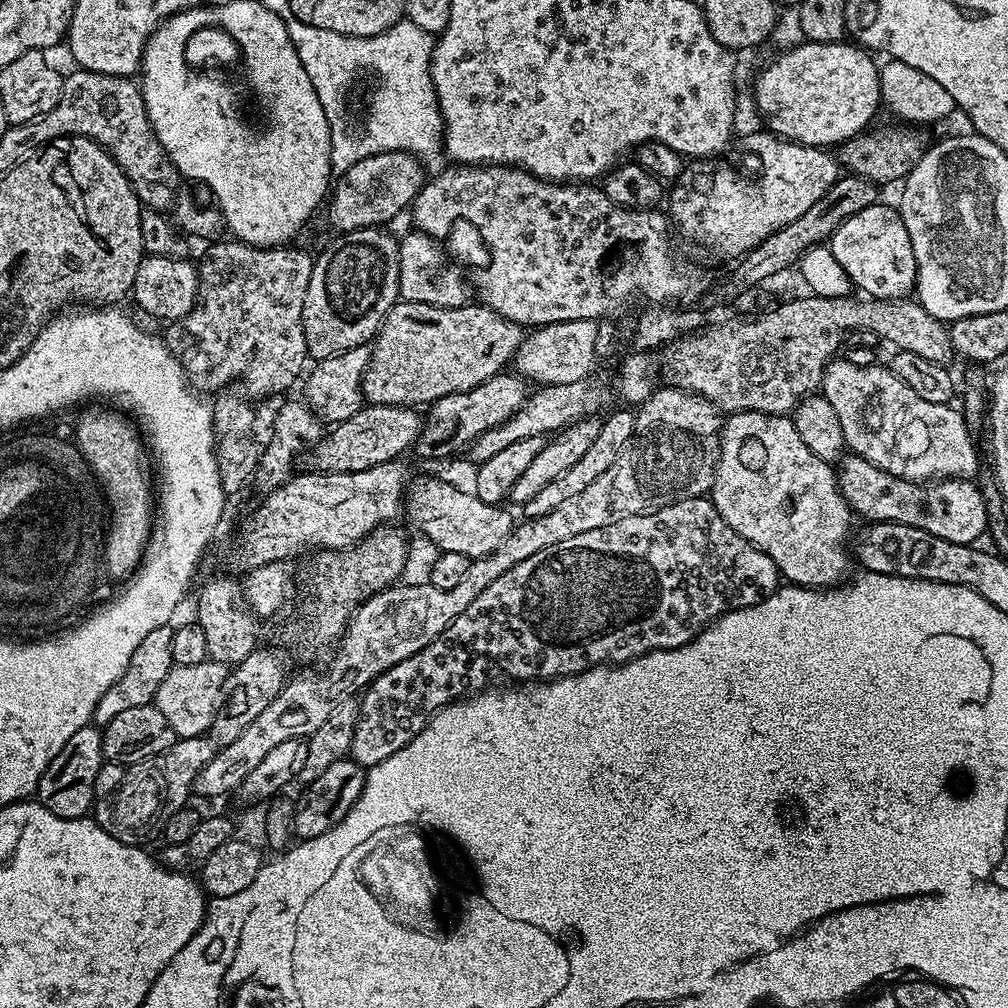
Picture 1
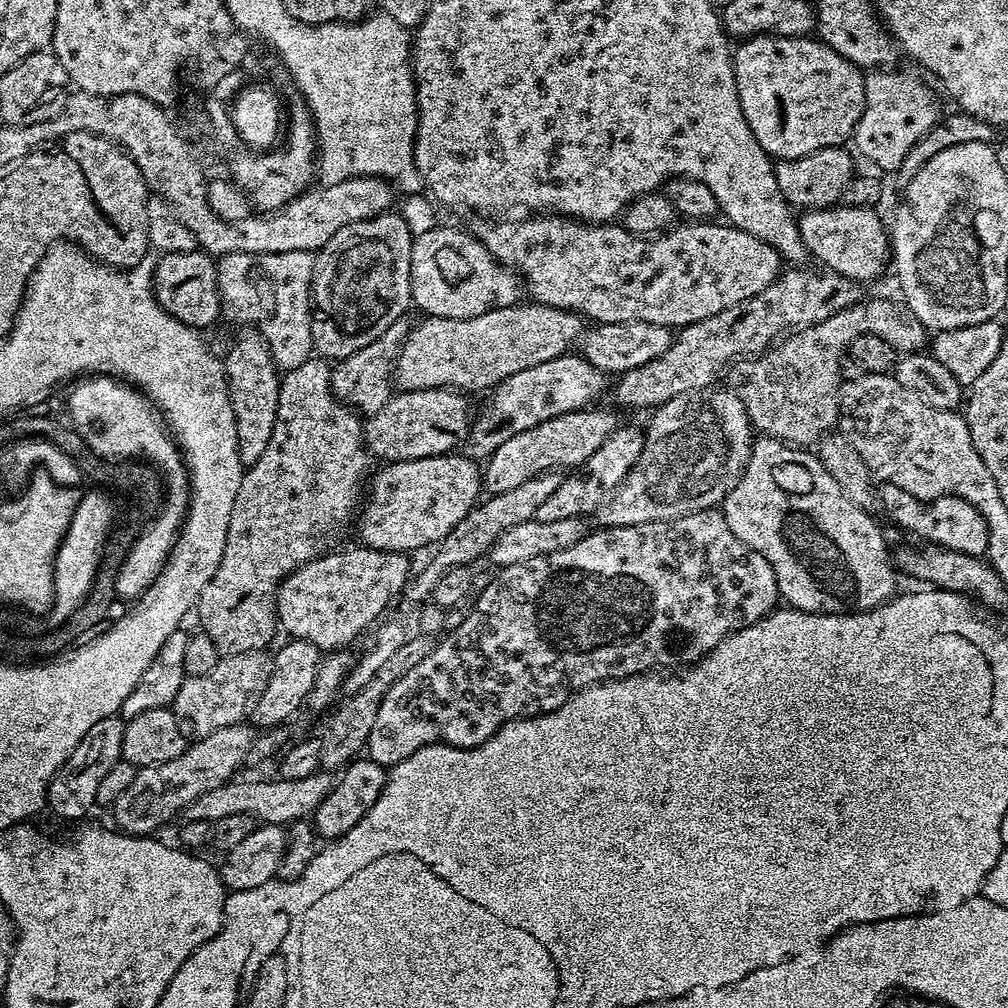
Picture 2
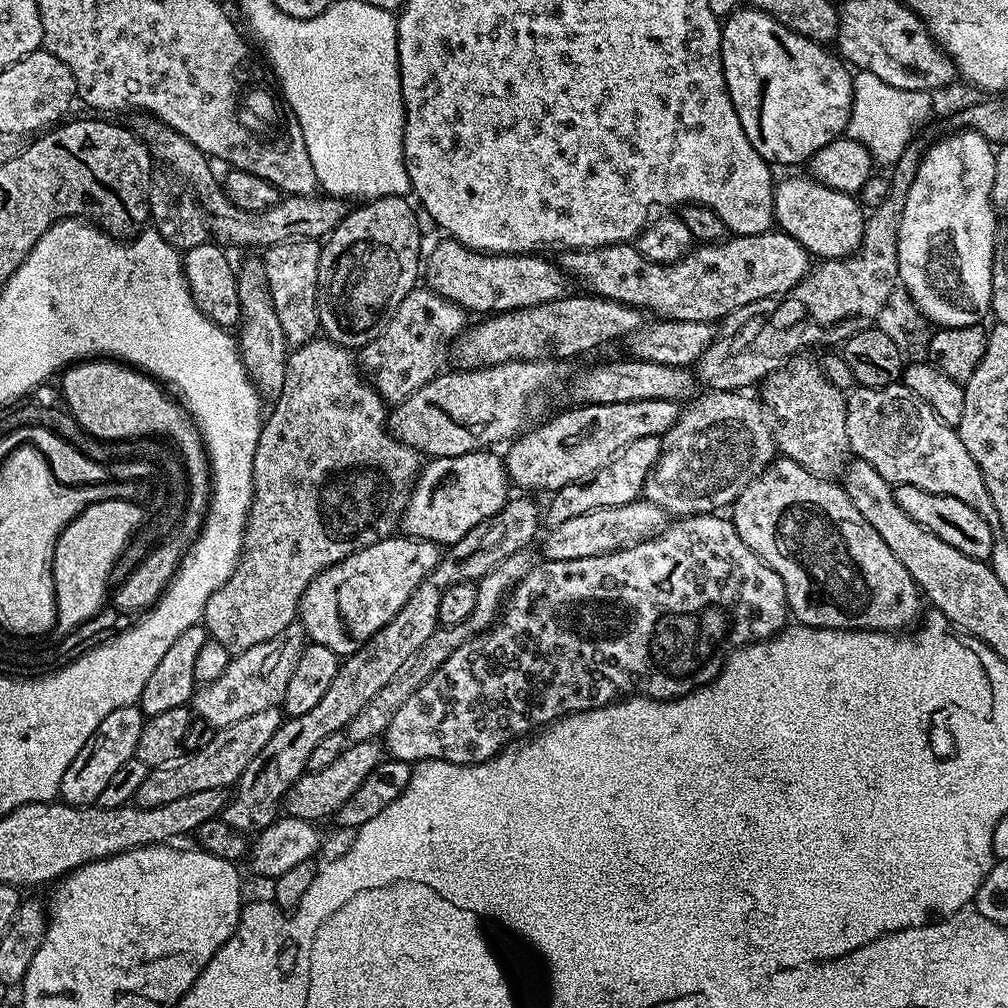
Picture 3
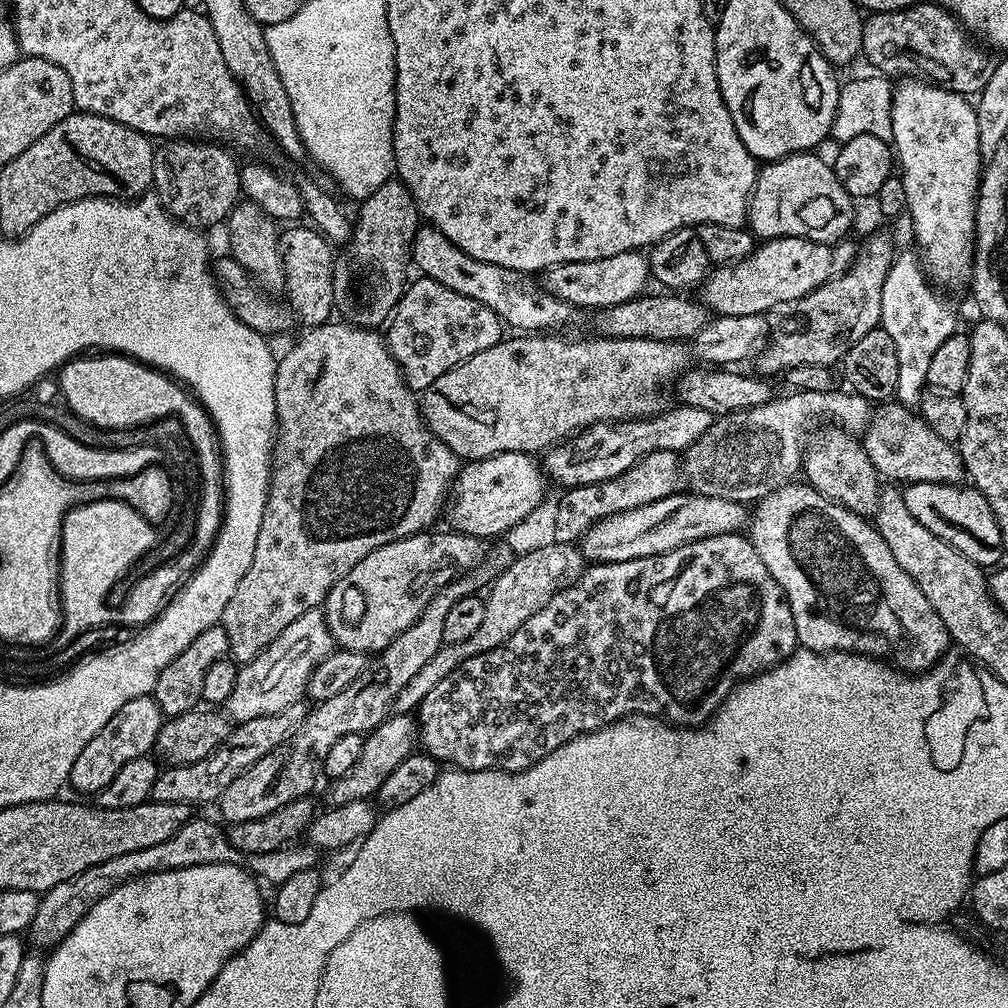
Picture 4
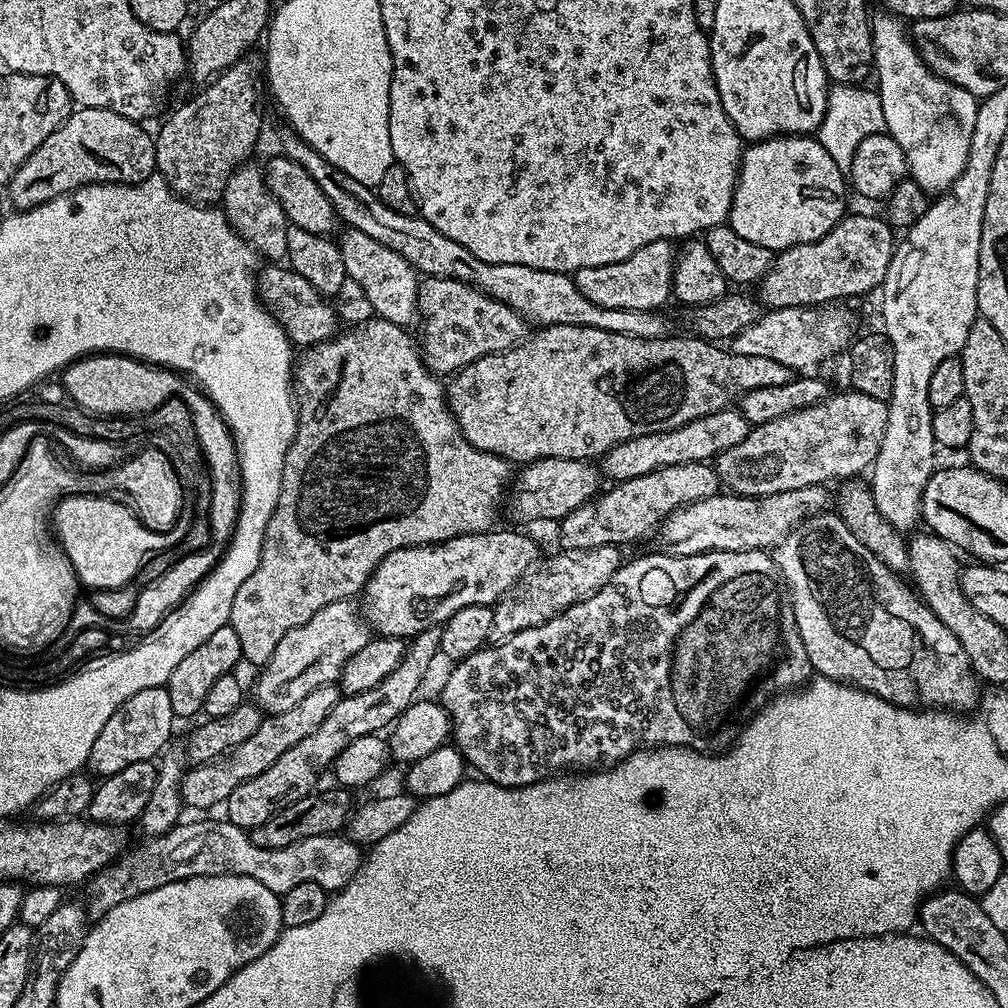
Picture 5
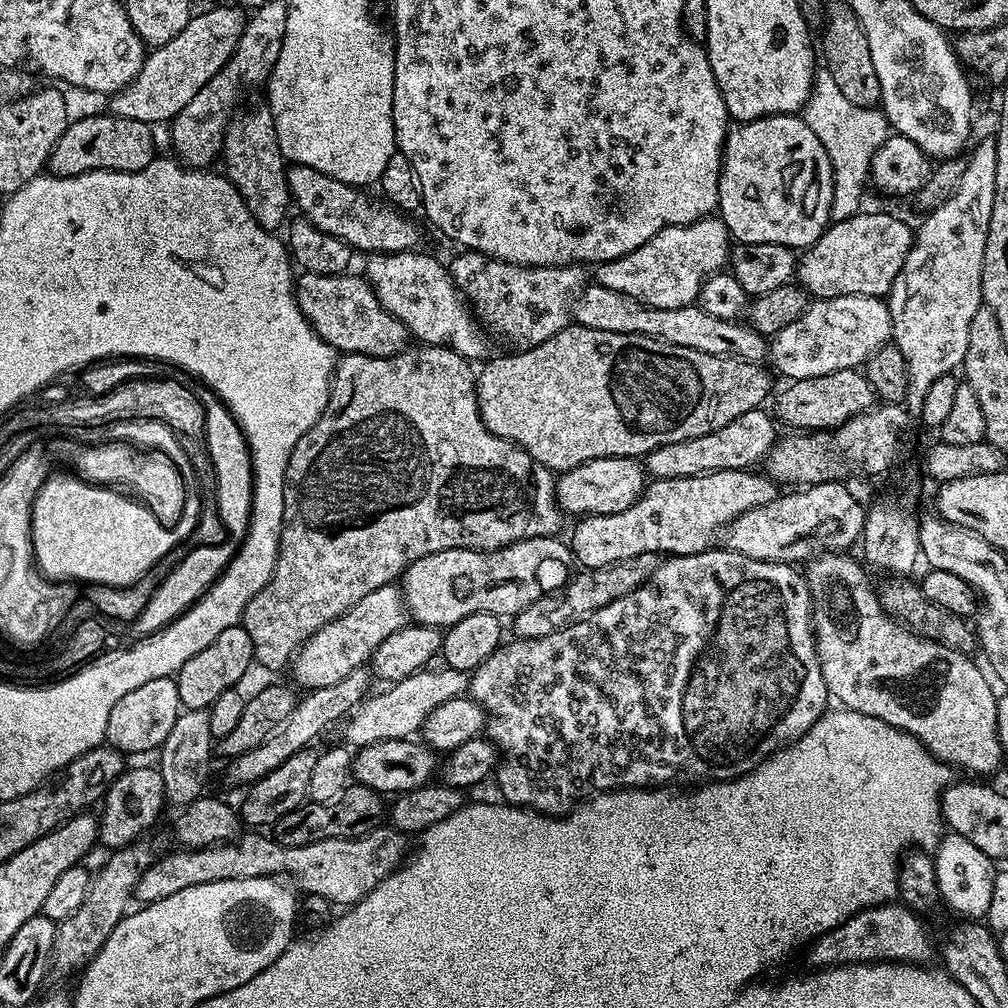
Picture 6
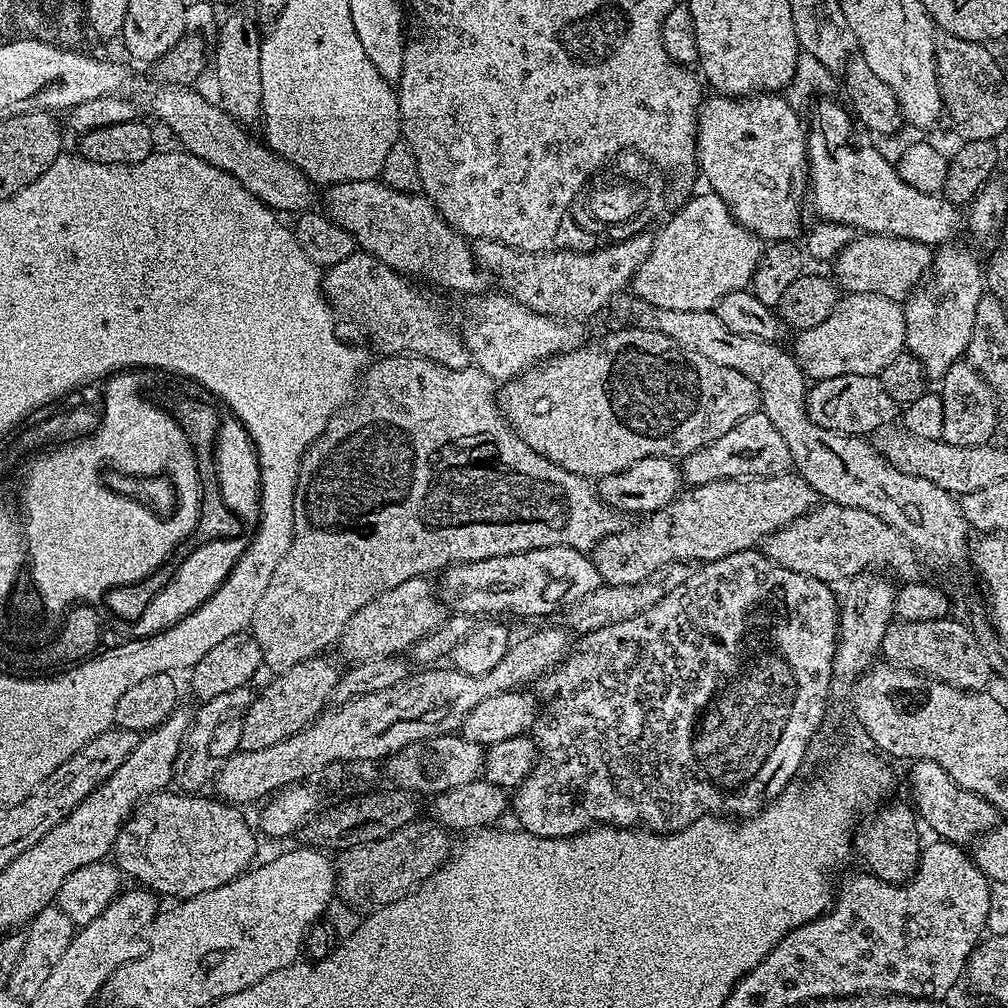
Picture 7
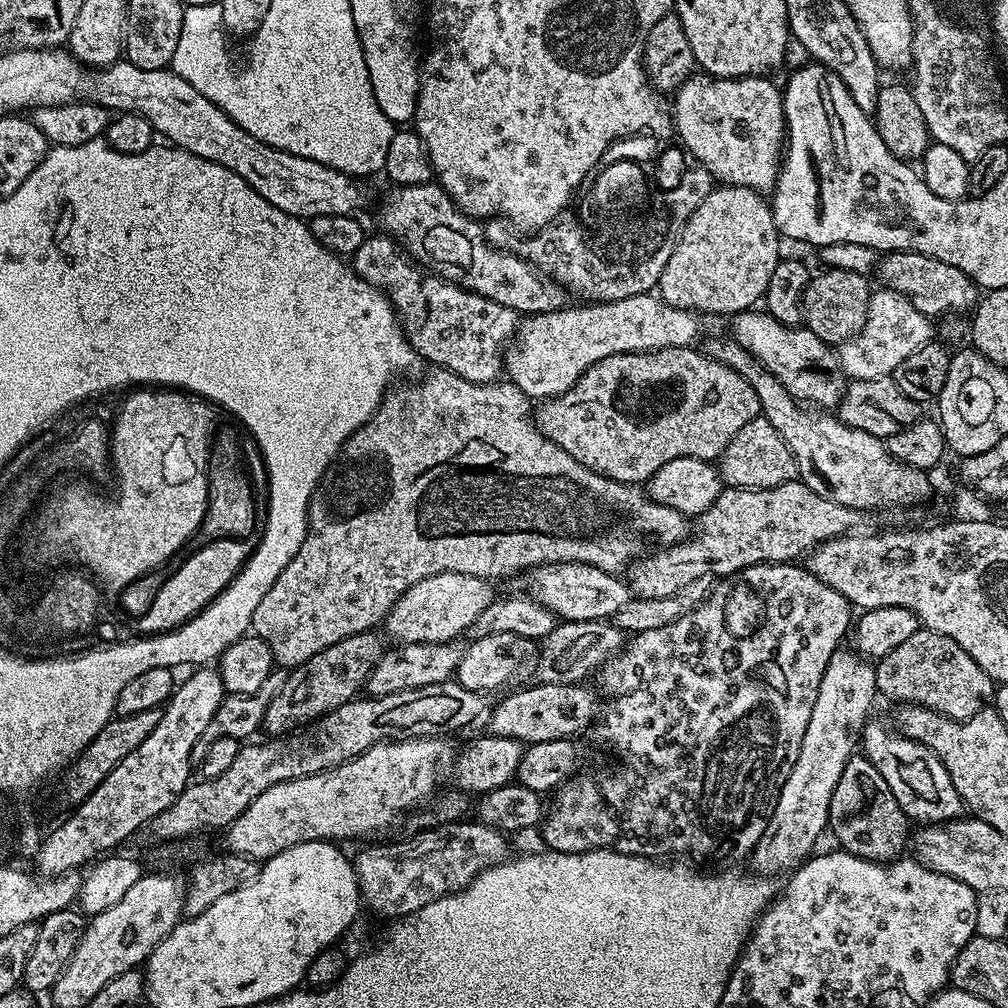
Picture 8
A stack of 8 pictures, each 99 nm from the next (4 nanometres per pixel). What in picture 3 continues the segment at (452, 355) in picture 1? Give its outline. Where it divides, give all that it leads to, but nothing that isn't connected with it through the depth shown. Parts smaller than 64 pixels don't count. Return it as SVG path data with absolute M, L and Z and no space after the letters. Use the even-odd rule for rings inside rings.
M569 294L554 302L542 302L538 306L519 308L513 312L502 312L489 315L481 324L473 323L460 333L454 344L454 356L461 369L489 368L511 360L539 360L541 362L556 362L552 360L568 360L571 356L584 356L611 340L623 341L632 332L645 327L646 316L643 311L629 304L614 302L607 296Z

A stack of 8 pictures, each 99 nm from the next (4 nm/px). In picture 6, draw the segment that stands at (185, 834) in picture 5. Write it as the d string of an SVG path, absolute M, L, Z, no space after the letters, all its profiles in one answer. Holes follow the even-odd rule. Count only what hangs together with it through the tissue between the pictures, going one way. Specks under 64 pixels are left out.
M376 826L364 836L326 838L302 846L280 845L271 835L260 835L264 834L248 830L235 842L178 850L180 852L172 852L169 856L161 855L138 878L135 899L140 899L141 905L153 904L162 898L170 898L170 894L178 894L178 890L186 890L186 886L259 876L293 876L304 887L305 893L321 895L336 906L351 906L366 898L366 894L370 894L378 882L396 871L410 852L409 837L391 826Z

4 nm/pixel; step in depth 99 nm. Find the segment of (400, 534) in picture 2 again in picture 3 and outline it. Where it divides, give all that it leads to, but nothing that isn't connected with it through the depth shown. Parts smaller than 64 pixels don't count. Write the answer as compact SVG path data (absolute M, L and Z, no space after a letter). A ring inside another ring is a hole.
M481 450L467 452L461 456L437 456L429 459L420 469L420 475L417 476L416 484L412 488L412 497L404 511L403 535L429 540L441 546L451 546L466 534L470 534L474 526L486 522L494 514L501 512L510 499L508 493L510 481L503 459L494 453L492 450Z

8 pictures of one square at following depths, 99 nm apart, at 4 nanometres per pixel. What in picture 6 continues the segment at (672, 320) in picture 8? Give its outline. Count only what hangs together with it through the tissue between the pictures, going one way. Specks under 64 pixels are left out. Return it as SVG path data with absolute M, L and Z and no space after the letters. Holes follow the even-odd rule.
M421 250L411 252L374 252L362 269L376 297L388 313L406 326L411 337L421 345L449 347L470 361L487 359L490 346L485 331L479 326L471 307L463 298L447 267Z

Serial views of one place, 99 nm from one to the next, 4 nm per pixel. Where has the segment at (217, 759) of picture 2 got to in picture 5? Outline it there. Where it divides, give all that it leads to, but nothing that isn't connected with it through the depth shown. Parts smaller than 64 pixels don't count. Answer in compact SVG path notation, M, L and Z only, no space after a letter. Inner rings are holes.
M335 683L322 685L318 689L310 691L310 694L303 698L296 708L286 710L284 713L274 713L265 715L260 721L258 730L242 742L233 752L227 756L221 756L218 760L213 760L210 764L198 764L189 767L184 773L180 783L180 796L184 799L185 805L192 808L212 808L215 804L223 805L250 778L258 778L262 770L269 766L274 766L290 746L297 742L302 742L302 738L314 734L322 722L326 722L326 714L334 710L334 706L340 700L342 693Z

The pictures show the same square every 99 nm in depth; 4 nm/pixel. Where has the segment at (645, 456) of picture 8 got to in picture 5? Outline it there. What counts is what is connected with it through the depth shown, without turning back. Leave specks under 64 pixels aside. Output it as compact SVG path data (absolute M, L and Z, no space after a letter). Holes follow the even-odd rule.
M549 324L533 331L515 348L478 358L473 364L467 364L465 368L455 373L451 377L452 385L449 383L446 388L448 408L452 412L452 417L459 422L462 434L466 438L466 442L470 442L470 446L474 446L480 452L493 452L495 456L501 456L503 460L509 461L513 465L527 466L533 460L542 458L566 458L567 460L592 462L603 457L605 452L622 442L633 438L642 438L642 434L658 434L666 430L674 430L694 418L706 418L715 412L725 411L729 406L735 405L740 397L745 396L750 390L762 390L762 386L782 386L794 378L793 369L782 366L782 362L774 362L774 358L750 358L746 354L729 351L727 347L721 346L719 343L702 340L691 334L683 335L669 334L665 337L659 336L647 340L646 338L634 338L626 334L598 330L594 326Z

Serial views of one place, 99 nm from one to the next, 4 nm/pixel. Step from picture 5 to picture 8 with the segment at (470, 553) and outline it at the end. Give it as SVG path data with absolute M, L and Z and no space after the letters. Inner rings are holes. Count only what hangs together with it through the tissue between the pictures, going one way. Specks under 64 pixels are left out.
M586 563L541 564L529 576L529 595L563 621L608 620L632 599L631 587L619 575Z

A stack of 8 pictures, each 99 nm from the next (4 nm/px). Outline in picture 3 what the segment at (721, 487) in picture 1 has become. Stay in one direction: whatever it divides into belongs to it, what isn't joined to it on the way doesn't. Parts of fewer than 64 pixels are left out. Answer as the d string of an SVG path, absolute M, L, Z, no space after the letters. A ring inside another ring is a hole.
M777 458L760 475L760 479L742 490L736 503L731 505L730 519L736 527L738 538L742 538L742 542L746 542L746 546L750 546L750 550L754 550L754 554L758 554L758 558L765 560L770 570L782 578L791 615L799 623L811 628L895 633L917 623L921 615L922 593L914 578L906 566L898 562L890 546L882 542L878 530L874 530L874 526L870 526L870 522L858 514L858 506L850 502L839 483L816 476L798 466L798 462Z

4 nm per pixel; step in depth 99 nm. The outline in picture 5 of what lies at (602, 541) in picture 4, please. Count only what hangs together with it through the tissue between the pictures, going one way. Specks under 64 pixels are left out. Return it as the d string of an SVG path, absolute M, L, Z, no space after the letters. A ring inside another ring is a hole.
M815 484L769 496L707 496L671 512L655 533L655 547L667 556L693 556L703 552L754 552L772 550L809 516L823 513L828 504L827 487Z

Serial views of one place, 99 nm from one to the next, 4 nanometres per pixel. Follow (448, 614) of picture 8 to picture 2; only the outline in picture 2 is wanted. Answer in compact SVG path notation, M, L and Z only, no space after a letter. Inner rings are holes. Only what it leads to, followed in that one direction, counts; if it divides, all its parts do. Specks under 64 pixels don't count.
M263 649L221 656L218 665L209 673L184 678L175 696L173 711L181 721L190 722L200 736L239 724L245 719L255 694L267 682L270 668L271 657Z

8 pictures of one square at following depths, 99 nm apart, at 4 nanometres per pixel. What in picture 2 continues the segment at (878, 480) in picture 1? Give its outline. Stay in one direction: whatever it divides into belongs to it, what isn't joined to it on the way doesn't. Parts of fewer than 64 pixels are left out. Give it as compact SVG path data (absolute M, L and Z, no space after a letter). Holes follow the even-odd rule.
M881 483L878 488L878 504L884 512L900 528L921 536L921 541L929 544L939 544L942 548L949 548L962 554L983 557L988 550L988 527L970 502L957 496L943 496L931 502L914 498L906 490L893 484Z

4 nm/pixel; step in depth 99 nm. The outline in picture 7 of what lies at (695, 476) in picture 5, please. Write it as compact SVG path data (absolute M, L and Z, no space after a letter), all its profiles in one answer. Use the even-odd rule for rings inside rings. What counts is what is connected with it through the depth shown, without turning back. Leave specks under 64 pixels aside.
M786 471L782 473L781 476L770 476L767 478L719 480L718 482L710 482L709 484L697 484L689 487L687 490L681 491L680 495L667 504L662 510L647 513L647 515L641 519L644 520L641 524L636 524L633 528L624 526L621 527L620 531L610 534L606 539L604 539L604 541L596 545L590 557L593 563L596 564L598 574L605 585L613 584L614 586L634 586L635 584L644 583L645 580L653 579L653 577L657 575L656 571L658 571L663 564L676 564L679 560L700 560L696 562L721 560L730 554L738 554L739 552L747 552L755 549L757 546L763 545L769 536L773 536L775 532L781 532L784 528L787 528L789 524L794 523L794 521L799 520L800 517L812 511L813 508L817 507L817 504L818 497L813 488L810 487L799 474L793 474L791 471Z

